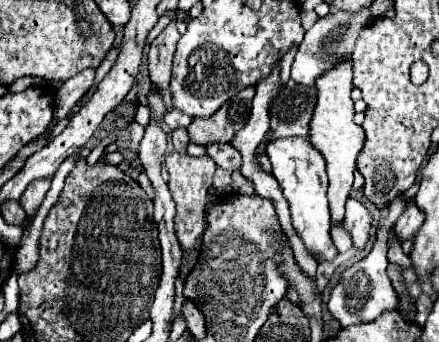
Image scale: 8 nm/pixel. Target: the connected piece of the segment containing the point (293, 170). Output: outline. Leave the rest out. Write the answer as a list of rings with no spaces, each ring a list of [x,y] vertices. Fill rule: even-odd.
[[[274,139],[266,145],[266,155],[272,163],[272,175],[278,179],[284,197],[290,203],[292,225],[296,233],[302,237],[306,249],[310,253],[320,255],[326,261],[336,257],[336,247],[330,237],[330,209],[326,199],[328,177],[324,171],[324,159],[320,151],[314,149],[310,139]]]

